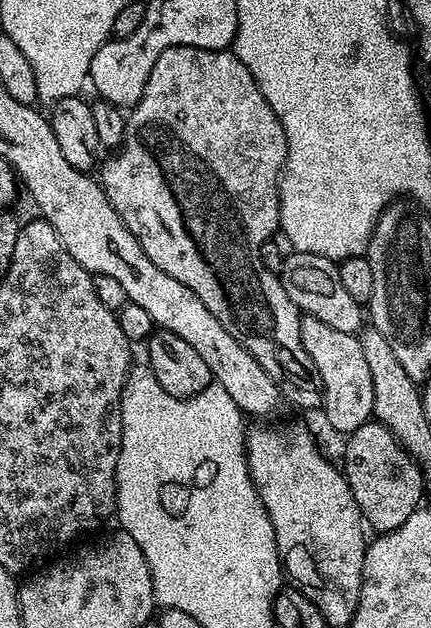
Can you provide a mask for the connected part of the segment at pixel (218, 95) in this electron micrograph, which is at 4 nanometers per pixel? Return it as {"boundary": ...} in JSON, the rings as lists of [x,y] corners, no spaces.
{"boundary":[[[179,44],[175,48],[165,50],[161,54],[161,58],[157,58],[157,62],[145,82],[143,96],[135,103],[134,108],[130,109],[122,144],[114,154],[108,156],[111,157],[104,162],[103,169],[101,169],[102,164],[98,169],[97,179],[103,185],[113,210],[117,210],[117,214],[123,219],[125,226],[137,238],[141,250],[145,250],[145,254],[149,254],[149,262],[153,262],[153,266],[165,270],[165,274],[177,278],[177,282],[189,286],[193,290],[193,294],[197,294],[197,298],[201,298],[201,302],[205,302],[205,307],[211,311],[213,318],[217,318],[217,322],[221,322],[221,326],[225,326],[225,330],[229,330],[229,334],[233,334],[247,347],[249,354],[253,354],[253,358],[257,358],[257,362],[261,362],[263,369],[272,376],[276,384],[281,386],[286,395],[288,392],[295,399],[297,407],[318,409],[321,404],[321,385],[317,370],[313,366],[313,358],[309,358],[309,354],[301,342],[300,310],[289,298],[289,294],[285,294],[278,275],[270,273],[262,265],[262,258],[259,256],[262,244],[270,241],[274,233],[280,231],[279,182],[283,174],[283,163],[287,160],[285,130],[281,126],[277,114],[269,106],[269,102],[265,102],[253,74],[249,74],[247,67],[235,57],[234,51],[220,50],[216,47],[194,48],[192,44]]]}

